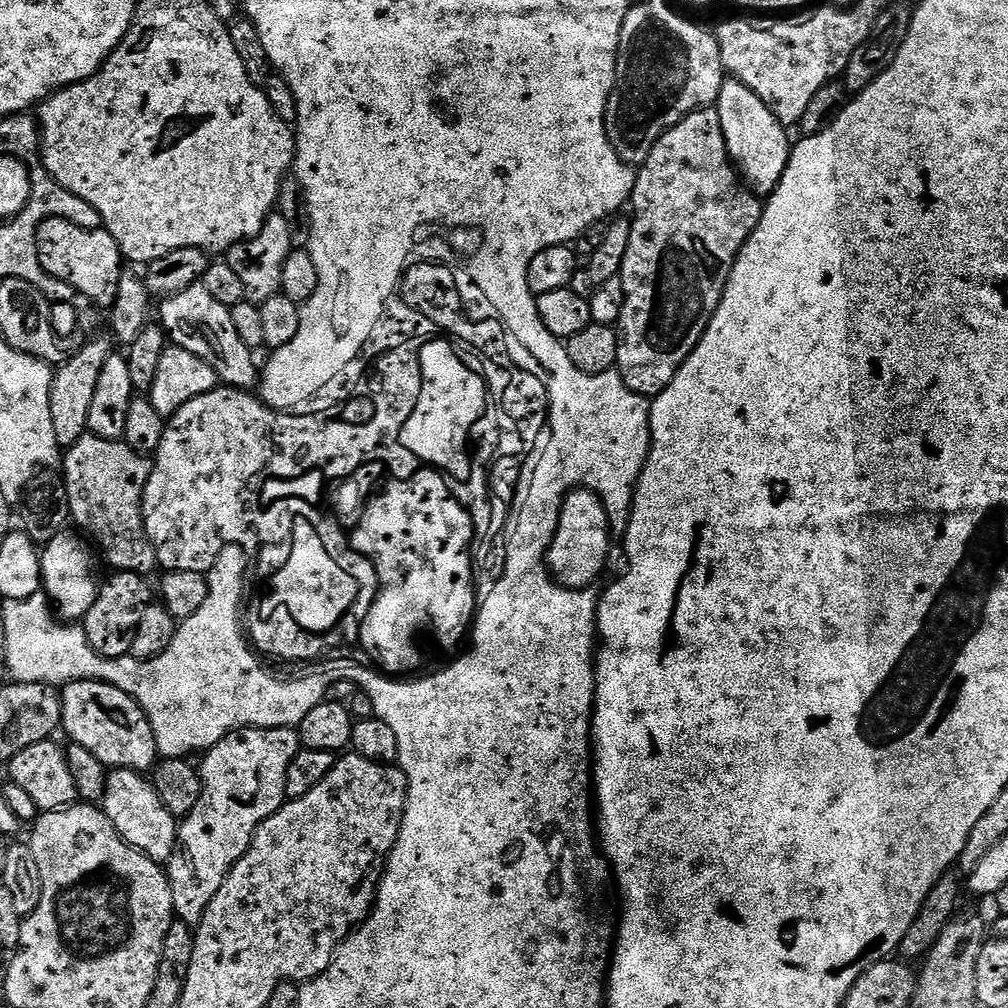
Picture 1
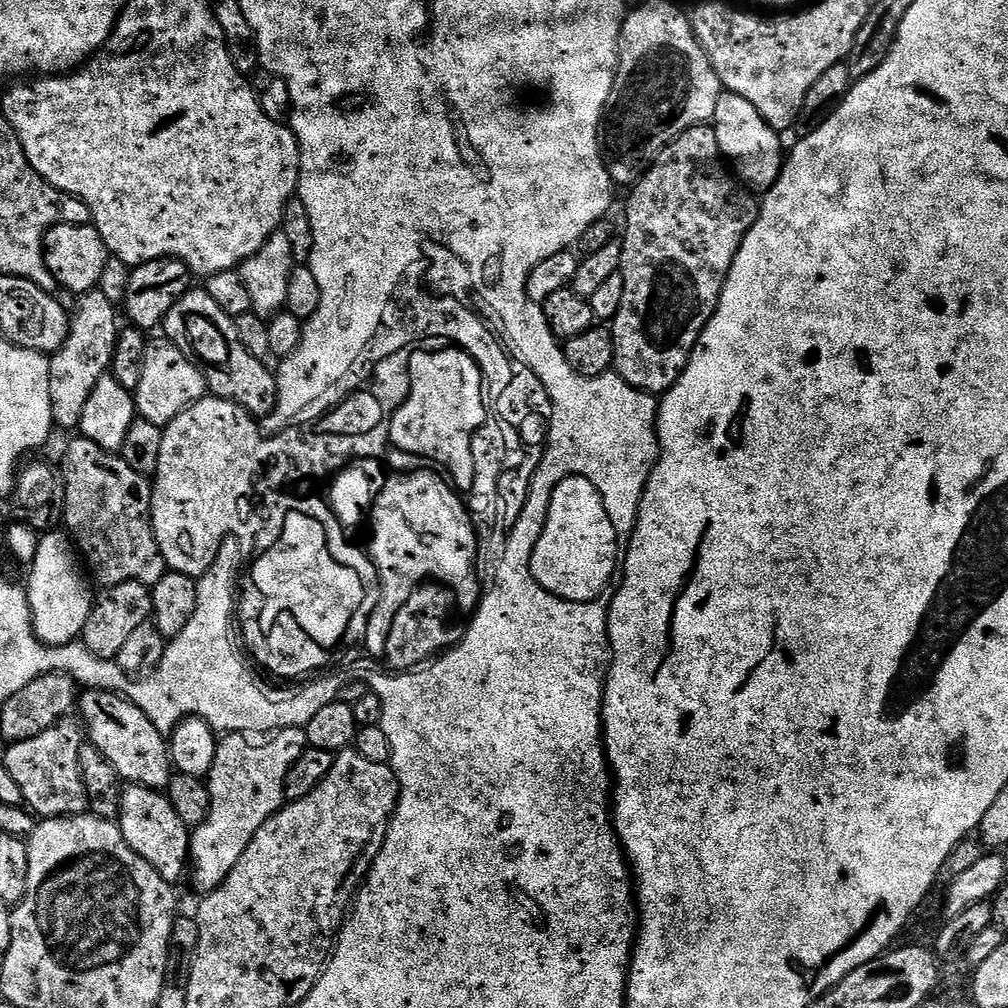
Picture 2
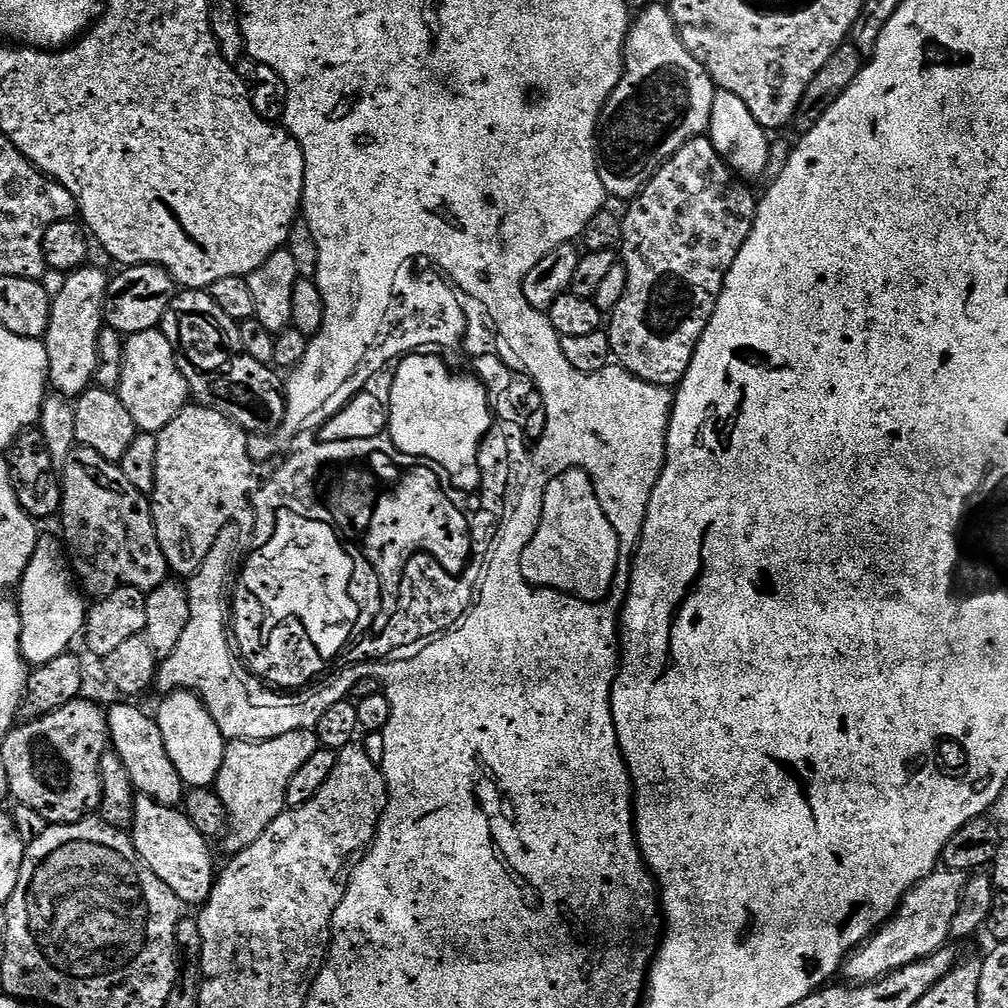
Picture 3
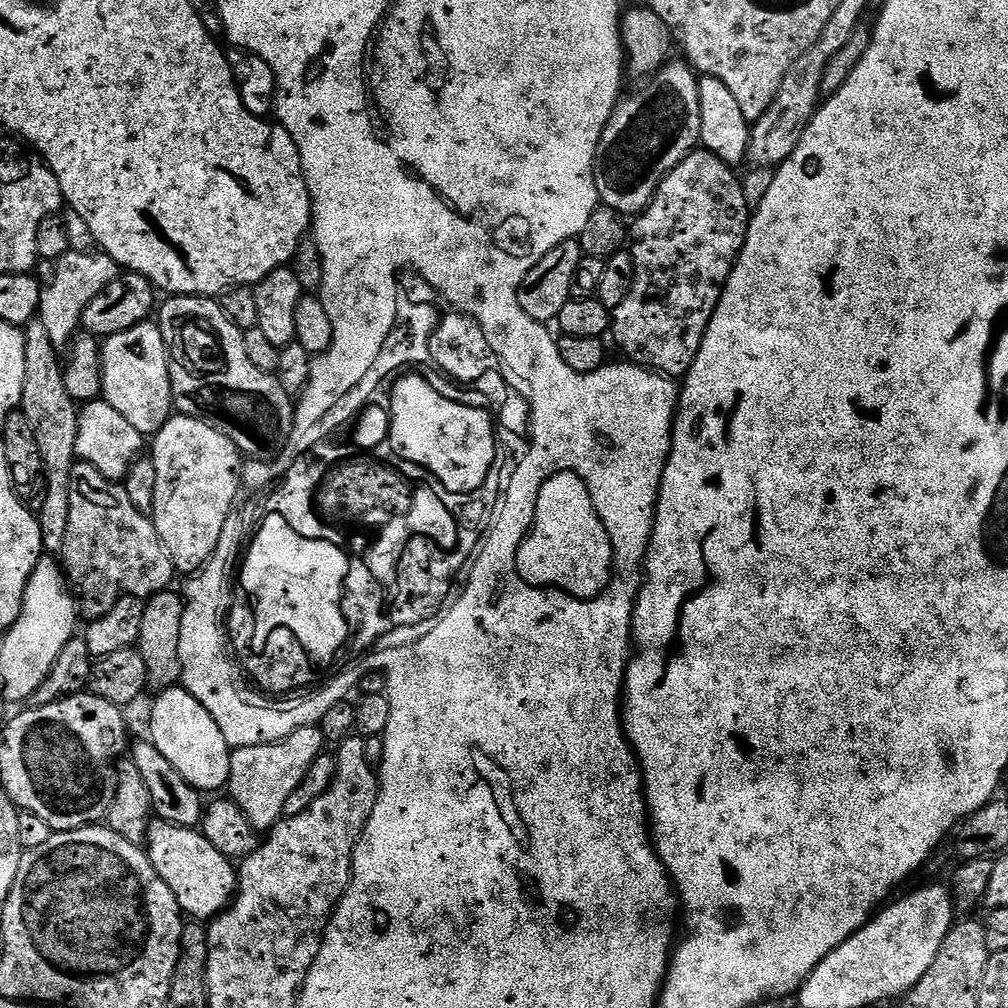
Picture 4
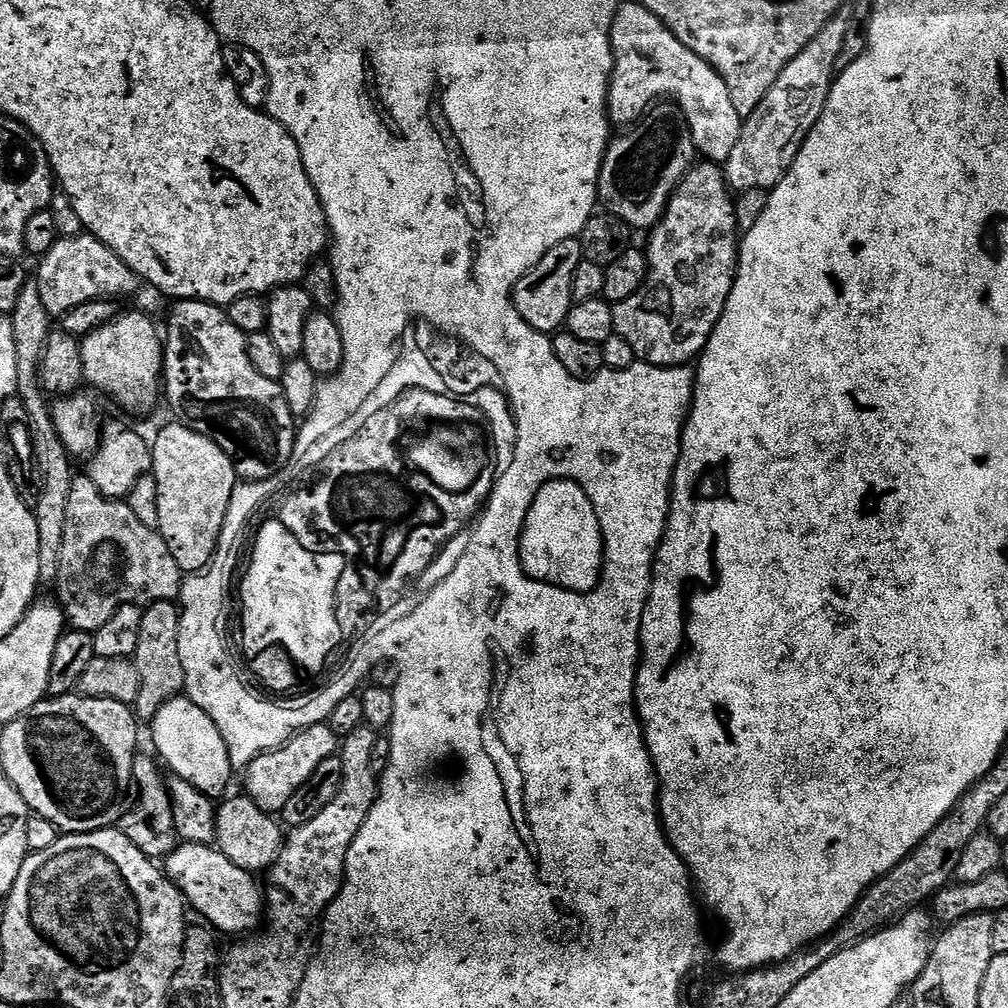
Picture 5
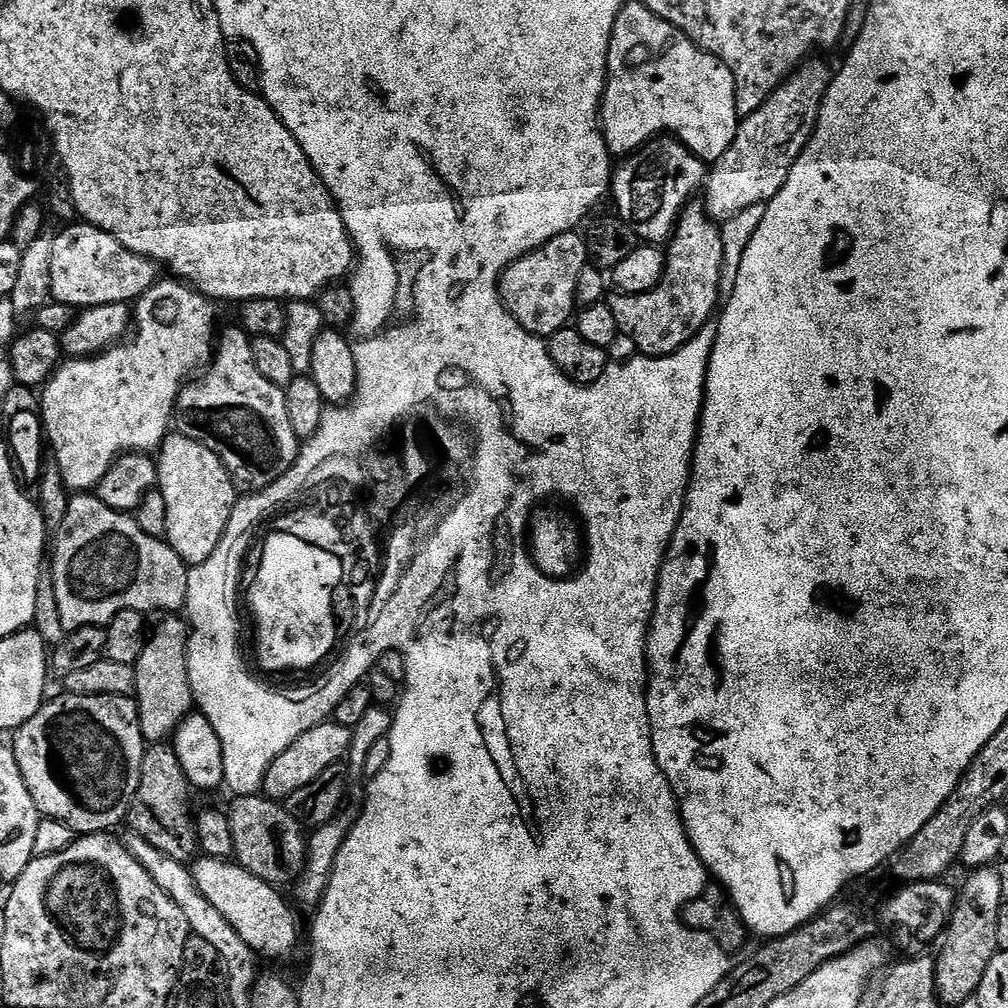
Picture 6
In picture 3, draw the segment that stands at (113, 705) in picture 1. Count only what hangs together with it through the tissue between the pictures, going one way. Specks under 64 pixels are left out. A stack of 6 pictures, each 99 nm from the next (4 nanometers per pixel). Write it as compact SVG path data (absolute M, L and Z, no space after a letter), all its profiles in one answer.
M120 702L113 708L107 709L108 713L108 738L111 751L122 758L122 764L132 779L132 786L142 796L154 798L162 806L171 808L183 805L186 795L186 785L178 770L167 754L166 746L163 744L163 736L160 733L157 721L147 716L140 708L135 708L135 703Z

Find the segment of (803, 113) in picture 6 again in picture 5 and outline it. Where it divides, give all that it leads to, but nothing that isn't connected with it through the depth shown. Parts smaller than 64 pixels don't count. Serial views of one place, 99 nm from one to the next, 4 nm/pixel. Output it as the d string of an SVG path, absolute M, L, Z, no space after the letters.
M847 11L837 12L814 38L778 74L774 86L770 86L762 102L741 123L740 137L730 150L730 158L723 161L724 179L733 193L752 192L755 188L771 190L790 170L798 150L806 142L810 130L818 122L828 101L832 82L838 75L836 63L842 54L842 42L850 27Z

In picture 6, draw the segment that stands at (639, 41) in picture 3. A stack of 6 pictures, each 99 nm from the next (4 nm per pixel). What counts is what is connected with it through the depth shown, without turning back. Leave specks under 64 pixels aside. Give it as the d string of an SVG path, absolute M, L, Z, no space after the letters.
M653 138L631 156L615 165L610 185L610 200L616 203L615 215L627 224L637 241L660 246L671 237L684 207L697 195L706 179L705 161L675 138Z

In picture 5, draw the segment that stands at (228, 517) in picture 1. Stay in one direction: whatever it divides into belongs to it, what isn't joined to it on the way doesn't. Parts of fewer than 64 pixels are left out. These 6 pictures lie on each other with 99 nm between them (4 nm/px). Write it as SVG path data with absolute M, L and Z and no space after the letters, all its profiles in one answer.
M169 422L151 441L151 475L158 482L158 529L181 573L205 571L216 553L226 510L238 483L232 460L210 438Z

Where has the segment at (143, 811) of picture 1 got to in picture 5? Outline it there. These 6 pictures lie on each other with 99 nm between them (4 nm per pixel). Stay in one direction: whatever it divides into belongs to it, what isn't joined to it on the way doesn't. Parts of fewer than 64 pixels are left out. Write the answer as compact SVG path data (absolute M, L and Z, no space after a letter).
M177 843L163 861L162 868L168 879L179 888L187 907L191 911L193 908L204 919L201 921L207 922L217 933L225 932L231 938L240 938L261 927L266 900L261 885L260 888L256 885L257 877L234 866L234 862L230 862L219 848L210 844Z

